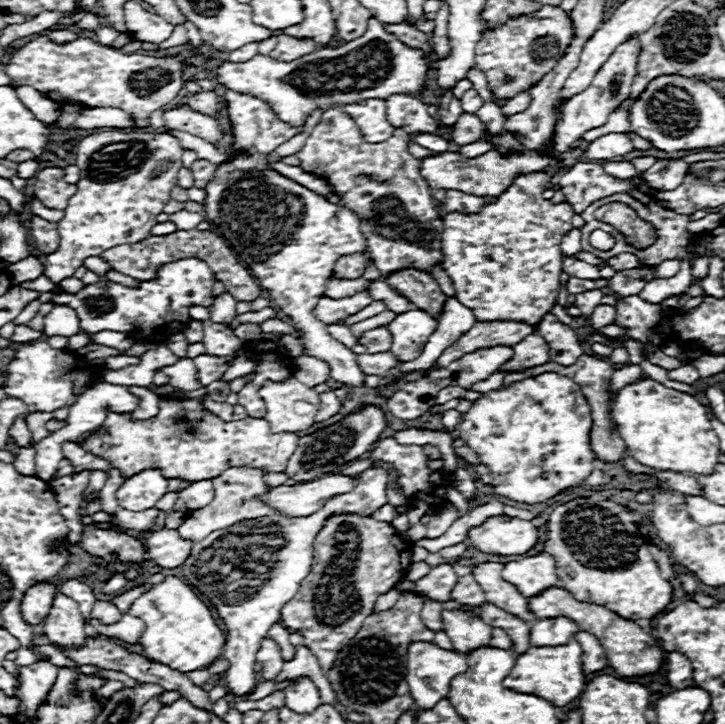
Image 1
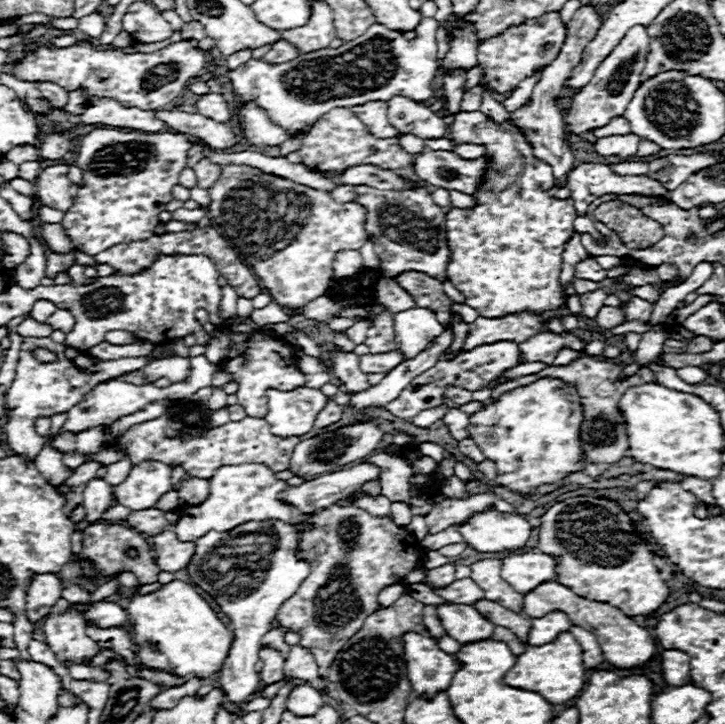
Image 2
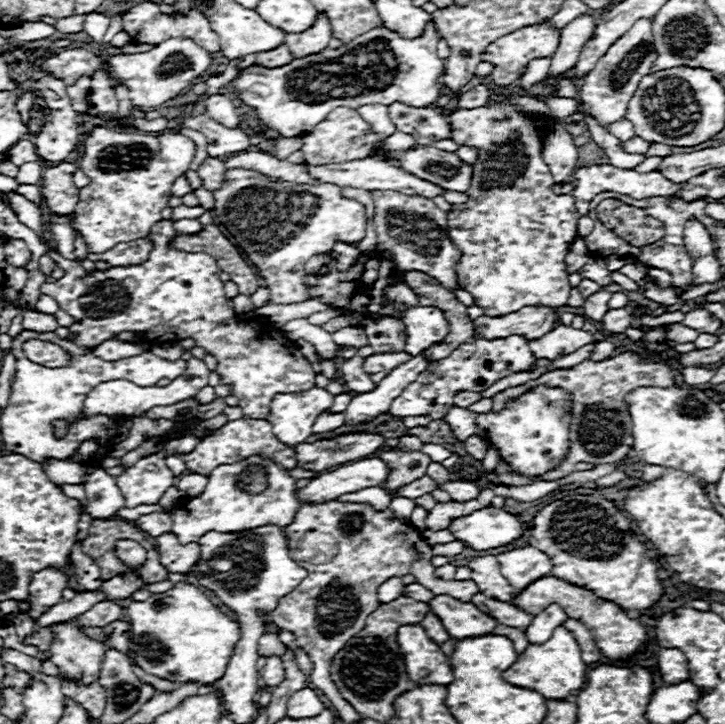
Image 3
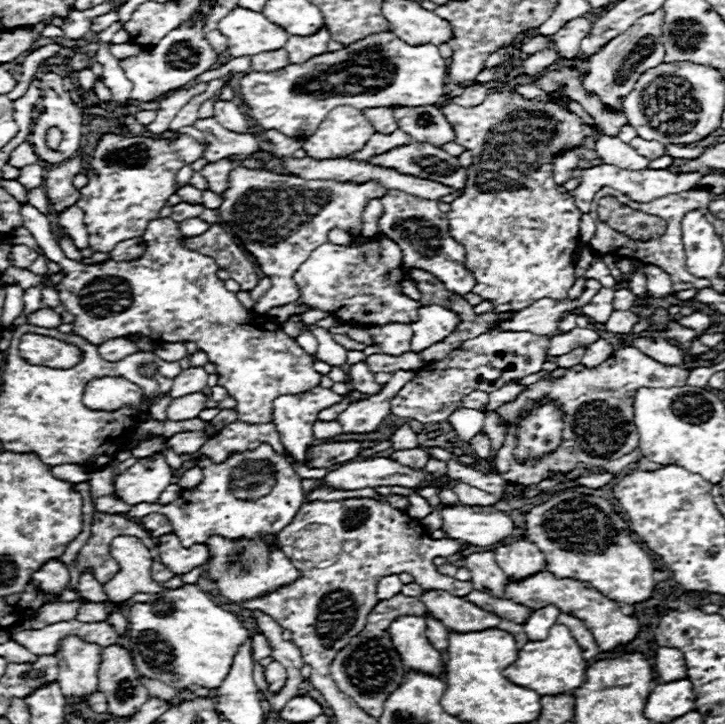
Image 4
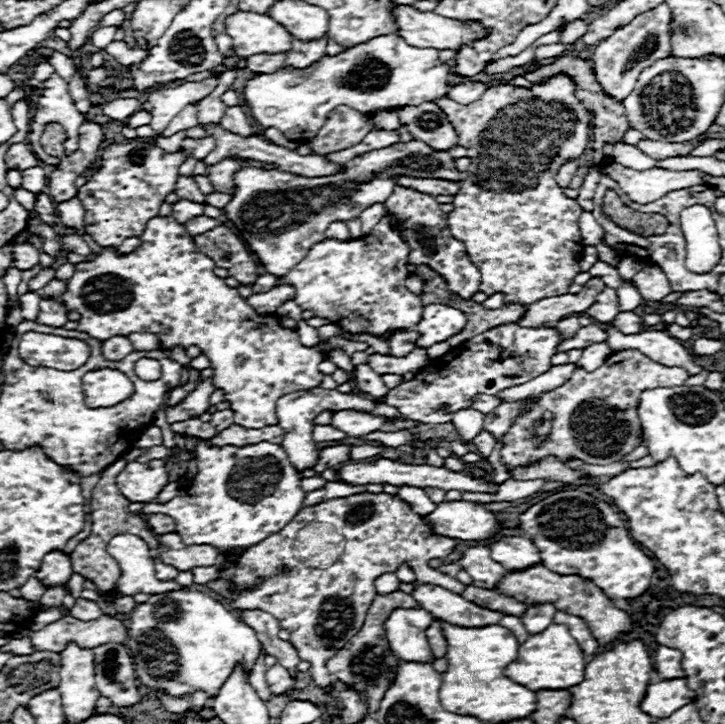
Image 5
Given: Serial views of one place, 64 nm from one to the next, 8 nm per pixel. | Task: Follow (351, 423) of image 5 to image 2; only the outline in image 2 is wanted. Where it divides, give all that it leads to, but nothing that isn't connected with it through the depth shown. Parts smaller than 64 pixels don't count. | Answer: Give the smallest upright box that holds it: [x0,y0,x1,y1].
[350,328,452,412]

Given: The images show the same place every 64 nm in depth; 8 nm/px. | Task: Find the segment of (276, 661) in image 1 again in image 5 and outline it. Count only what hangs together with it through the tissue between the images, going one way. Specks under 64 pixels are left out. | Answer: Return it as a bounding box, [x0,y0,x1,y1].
[266,664,296,696]

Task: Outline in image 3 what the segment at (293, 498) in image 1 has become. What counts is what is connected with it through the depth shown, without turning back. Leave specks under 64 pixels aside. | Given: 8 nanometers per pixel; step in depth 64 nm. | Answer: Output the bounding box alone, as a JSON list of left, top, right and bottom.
[298,458,390,502]

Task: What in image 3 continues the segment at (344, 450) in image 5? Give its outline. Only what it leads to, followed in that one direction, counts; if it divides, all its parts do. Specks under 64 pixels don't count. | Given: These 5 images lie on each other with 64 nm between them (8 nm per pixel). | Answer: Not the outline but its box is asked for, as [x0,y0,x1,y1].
[296,434,384,472]

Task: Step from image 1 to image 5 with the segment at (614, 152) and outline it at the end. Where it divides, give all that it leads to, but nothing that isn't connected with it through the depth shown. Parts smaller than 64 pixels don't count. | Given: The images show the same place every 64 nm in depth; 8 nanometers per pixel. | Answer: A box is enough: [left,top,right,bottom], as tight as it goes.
[638,136,706,160]

